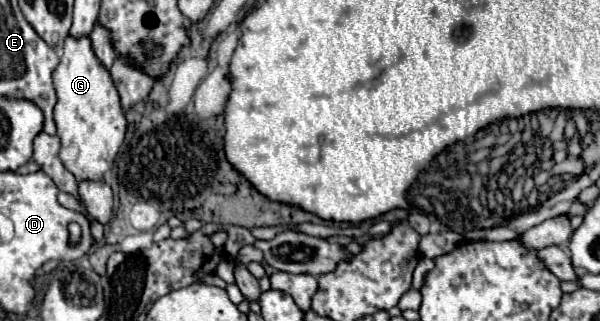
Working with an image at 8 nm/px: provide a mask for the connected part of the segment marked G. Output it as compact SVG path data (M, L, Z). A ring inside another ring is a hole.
M72 36L66 38L64 54L52 74L52 82L58 98L54 106L54 120L62 144L60 160L78 182L102 182L104 172L112 168L114 158L124 142L126 118L120 106L118 90L108 70L104 70L104 66L100 66L98 58L92 54L88 36L80 40L74 40Z

